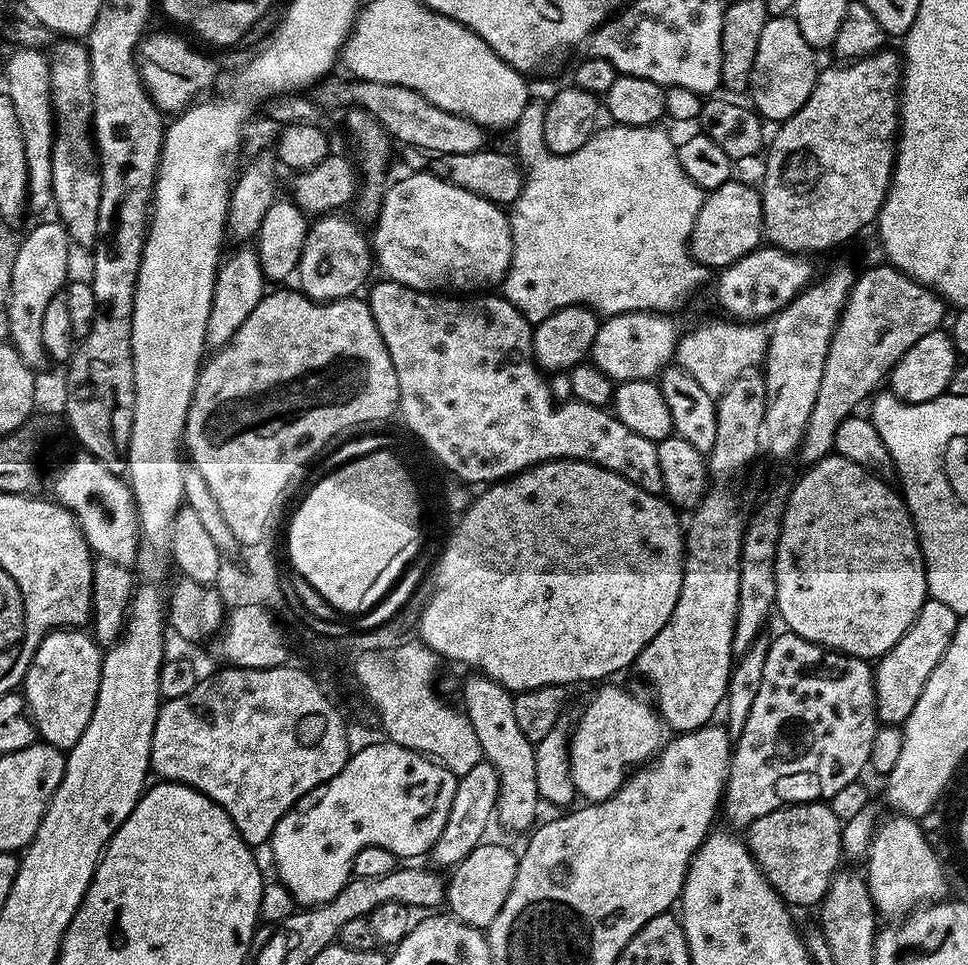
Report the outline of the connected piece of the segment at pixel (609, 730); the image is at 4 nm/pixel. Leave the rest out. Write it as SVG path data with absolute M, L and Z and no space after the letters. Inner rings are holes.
M608 682L588 700L588 705L580 712L576 725L570 728L568 738L568 757L570 758L570 770L572 781L577 793L585 796L583 799L588 802L597 798L605 800L616 793L630 773L645 763L646 757L652 758L657 755L661 747L659 723L644 728L640 736L632 732L632 720L628 716L641 716L644 720L656 720L658 713L651 703L648 704L640 696L627 692L624 688ZM660 727L660 728L659 728ZM640 748L645 756L640 753Z

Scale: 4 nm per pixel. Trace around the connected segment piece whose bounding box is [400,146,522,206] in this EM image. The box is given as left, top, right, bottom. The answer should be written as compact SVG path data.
M491 146L478 149L470 154L438 154L438 150L422 150L405 147L400 160L409 173L429 172L434 178L442 178L442 182L450 182L450 186L458 186L462 190L470 190L470 194L478 194L492 204L511 206L520 196L522 187L522 169L515 155L507 156L504 152L495 152Z

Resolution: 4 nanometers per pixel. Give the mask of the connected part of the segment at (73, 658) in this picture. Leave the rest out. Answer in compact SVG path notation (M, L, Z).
M57 630L38 646L24 675L22 695L39 739L61 750L73 748L94 714L104 657L102 649L84 630Z

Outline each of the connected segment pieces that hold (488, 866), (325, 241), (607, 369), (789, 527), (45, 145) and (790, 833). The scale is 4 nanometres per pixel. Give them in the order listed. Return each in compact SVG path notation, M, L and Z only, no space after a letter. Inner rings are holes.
M482 842L458 865L451 869L446 880L446 908L451 915L462 922L481 930L487 930L498 918L498 910L510 894L516 877L517 853L511 852L504 844Z
M324 214L319 217L320 220L311 225L306 238L306 246L302 250L300 267L298 269L299 291L312 300L327 302L329 300L347 300L355 297L356 292L364 284L364 279L368 276L368 271L374 268L374 252L370 247L370 240L367 235L360 233L360 228L352 220L340 216L344 214Z
M627 312L601 319L590 353L591 363L613 382L634 382L659 377L673 363L682 335L671 315L662 312Z
M829 454L823 460L819 460L816 464L811 465L807 469L808 473L801 478L795 485L791 485L788 493L788 505L784 511L784 521L782 522L782 538L778 542L778 558L776 559L776 607L775 611L784 619L783 627L790 632L797 632L802 638L806 638L810 642L820 645L822 648L843 652L850 656L859 656L861 658L879 658L890 651L898 642L898 638L902 638L902 634L906 634L906 630L914 622L914 618L918 618L918 610L922 610L924 601L929 599L928 595L928 579L926 578L926 570L924 569L924 555L920 549L920 537L916 534L916 527L912 521L912 516L908 513L908 505L904 502L904 497L891 483L885 482L879 476L868 471L862 466L854 466L854 462L846 462L846 458L835 454Z
M17 47L4 64L4 80L8 83L6 95L14 102L14 115L22 130L22 146L26 154L28 175L28 208L49 207L52 204L52 141L54 113L48 56L38 49Z
M828 802L790 804L770 814L762 814L762 818L755 820L746 829L750 854L772 889L789 905L819 905L832 877L841 867L844 851L840 833L842 820L836 817L832 806Z

